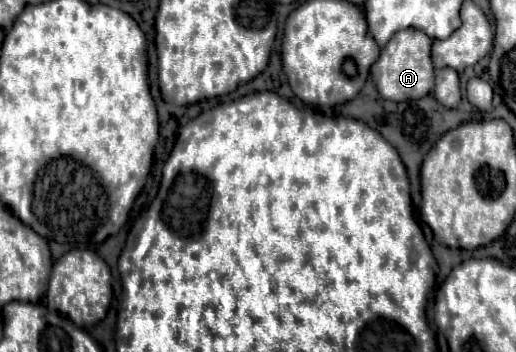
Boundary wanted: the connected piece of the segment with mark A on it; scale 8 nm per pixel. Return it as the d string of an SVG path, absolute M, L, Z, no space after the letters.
M401 30L381 50L379 60L375 62L375 66L371 66L371 78L385 100L419 100L433 90L435 70L431 62L431 44L433 40L427 38L427 34L423 34L421 30Z

